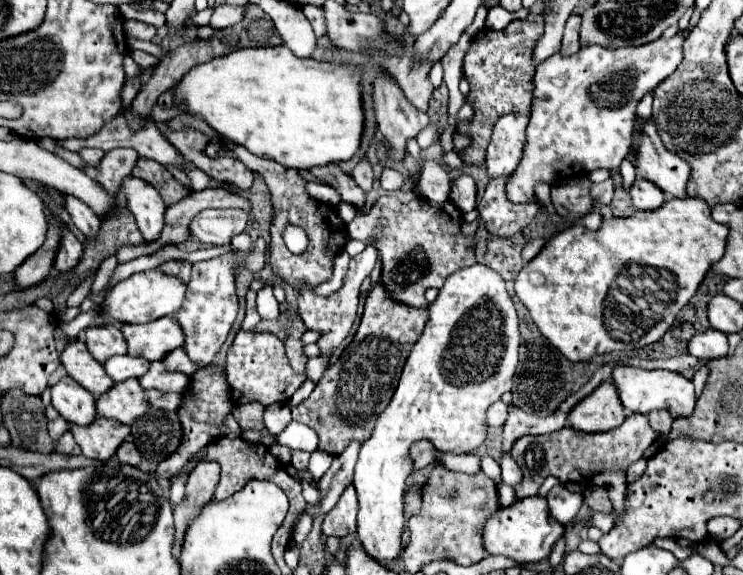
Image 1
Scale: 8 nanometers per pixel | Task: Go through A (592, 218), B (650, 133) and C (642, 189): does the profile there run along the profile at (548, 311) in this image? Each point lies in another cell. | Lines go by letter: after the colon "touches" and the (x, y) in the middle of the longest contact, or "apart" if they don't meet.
A: touches (588, 228)
B: touches (677, 197)
C: touches (651, 210)

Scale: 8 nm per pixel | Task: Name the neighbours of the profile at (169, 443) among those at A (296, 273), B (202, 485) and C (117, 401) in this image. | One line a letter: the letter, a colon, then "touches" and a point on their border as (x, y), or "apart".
A: apart
B: apart
C: touches (140, 416)

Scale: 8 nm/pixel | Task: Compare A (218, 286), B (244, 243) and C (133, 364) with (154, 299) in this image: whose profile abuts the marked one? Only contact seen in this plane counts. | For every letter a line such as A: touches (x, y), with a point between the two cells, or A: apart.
A: touches (183, 300)
B: apart
C: apart

